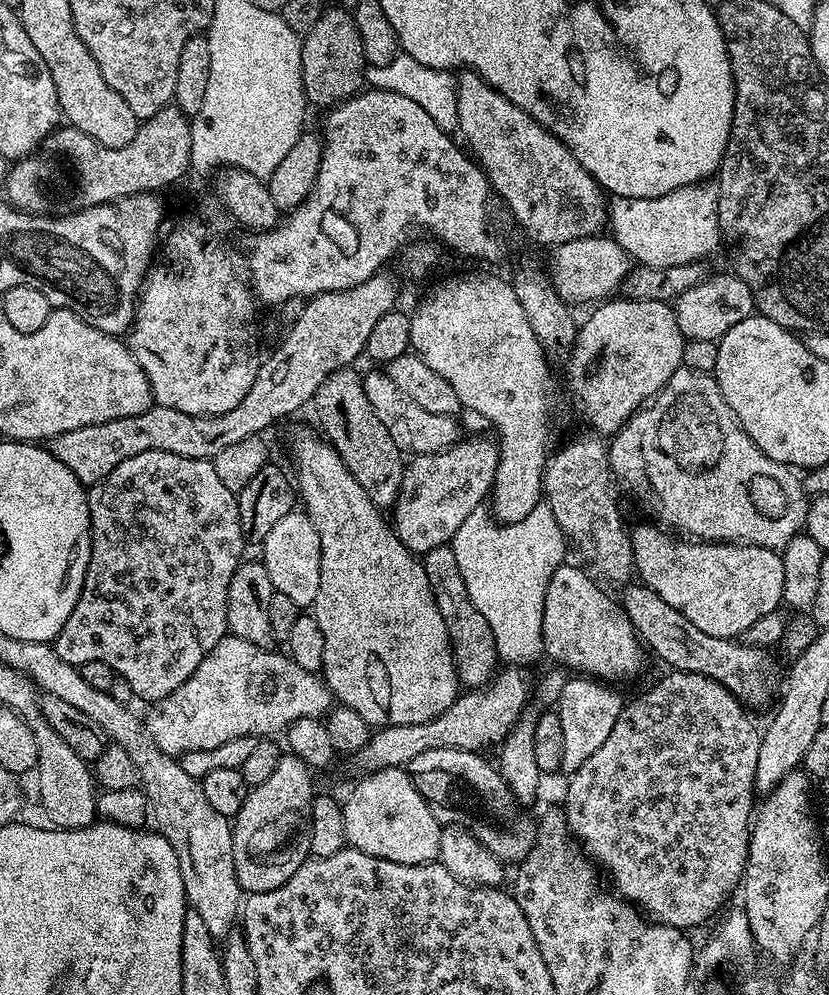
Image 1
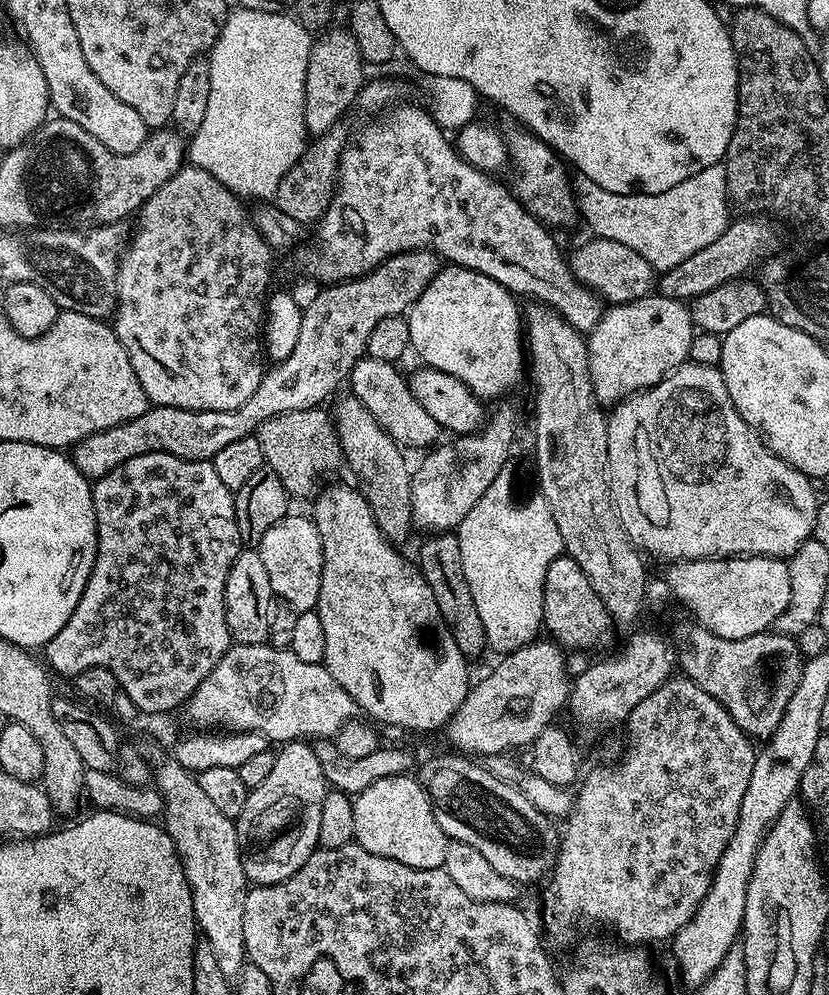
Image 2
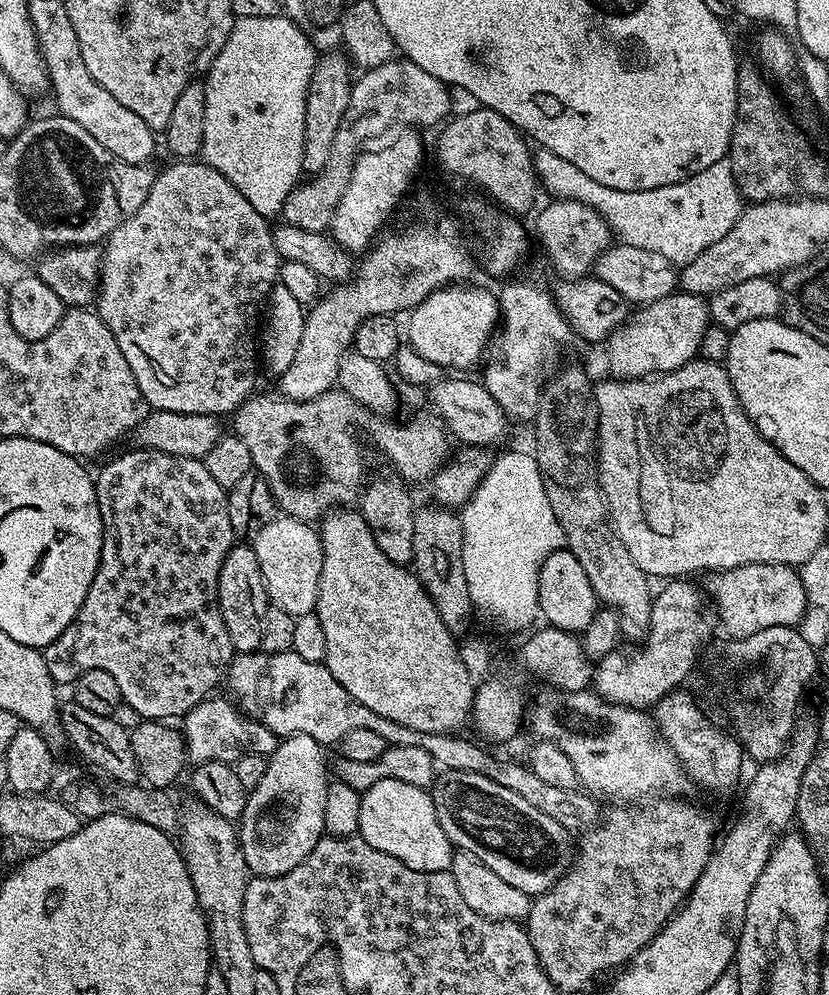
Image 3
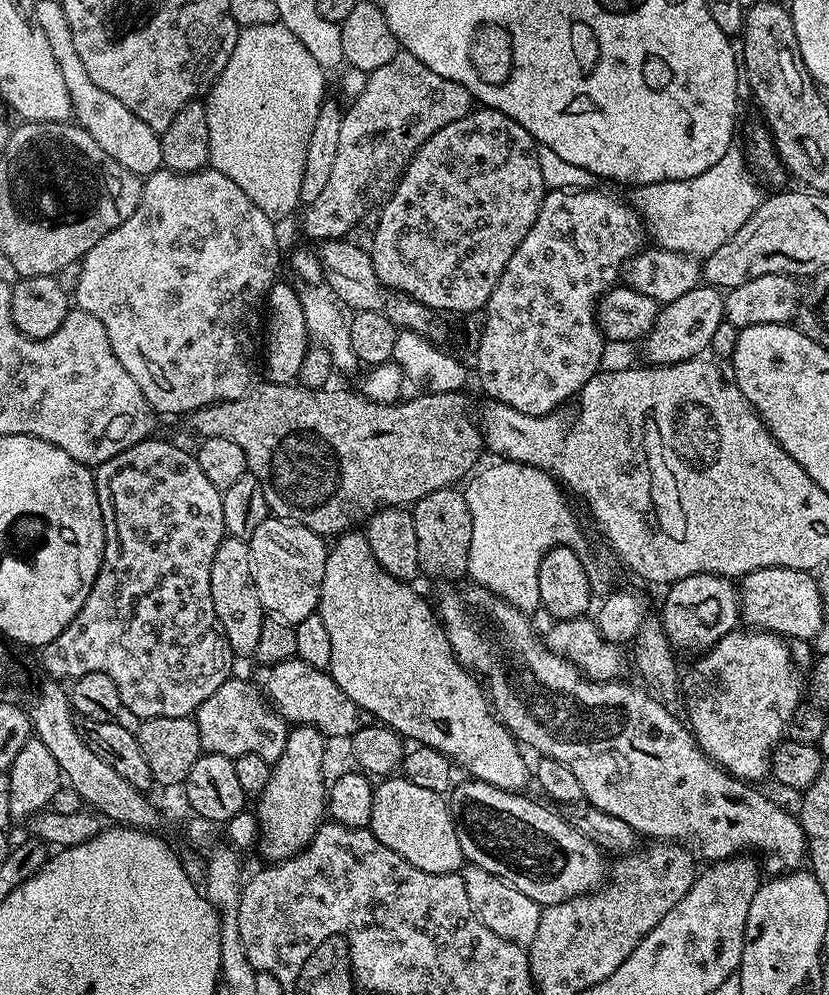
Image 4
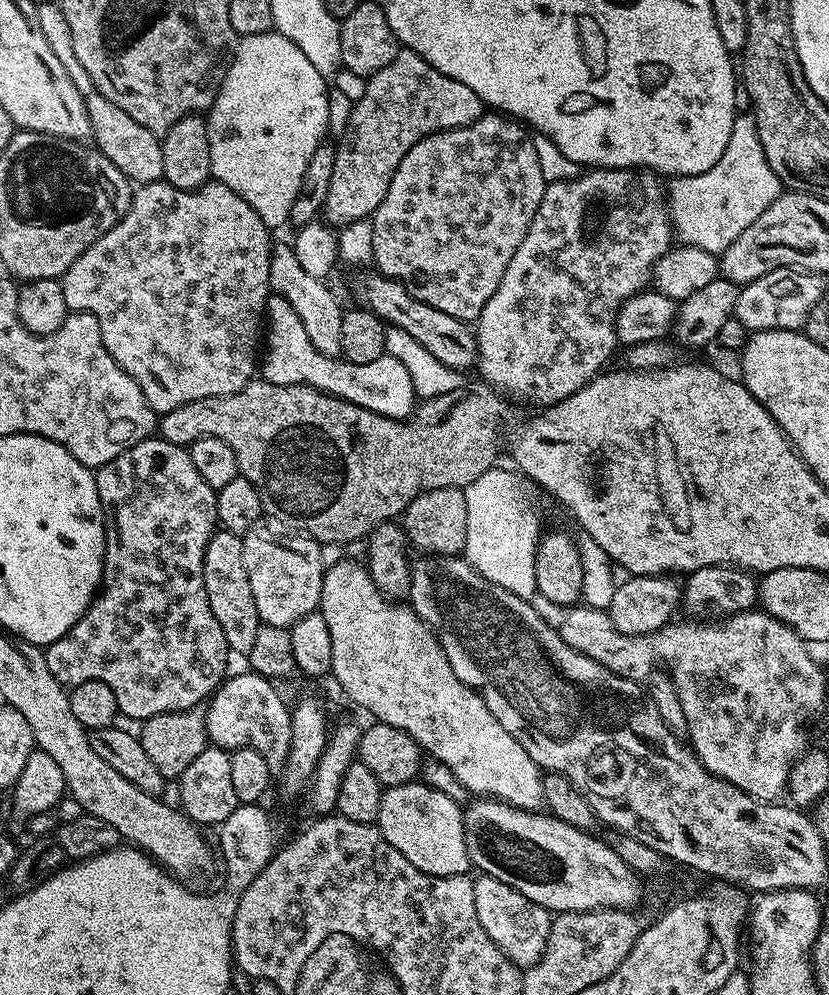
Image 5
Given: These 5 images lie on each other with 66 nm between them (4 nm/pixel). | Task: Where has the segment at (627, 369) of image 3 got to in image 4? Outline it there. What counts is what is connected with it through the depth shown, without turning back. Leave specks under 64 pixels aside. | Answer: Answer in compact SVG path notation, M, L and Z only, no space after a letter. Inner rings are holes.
M701 283L694 290L686 290L682 298L674 298L674 302L663 305L654 322L642 341L644 356L649 365L677 364L683 360L695 360L710 349L710 338L714 338L724 318L724 297L721 289L711 284Z

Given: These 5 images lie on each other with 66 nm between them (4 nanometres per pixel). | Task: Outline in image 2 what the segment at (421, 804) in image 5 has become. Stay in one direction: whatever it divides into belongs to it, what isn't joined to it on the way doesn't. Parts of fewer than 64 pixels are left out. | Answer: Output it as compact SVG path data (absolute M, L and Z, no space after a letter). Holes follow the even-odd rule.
M415 775L390 776L380 778L373 785L366 787L354 796L354 834L353 841L362 845L370 854L378 854L382 858L394 858L394 862L402 862L402 866L410 866L418 870L434 870L443 868L446 862L446 846L448 837L446 829L440 825L432 797L428 795L425 785L415 780Z

